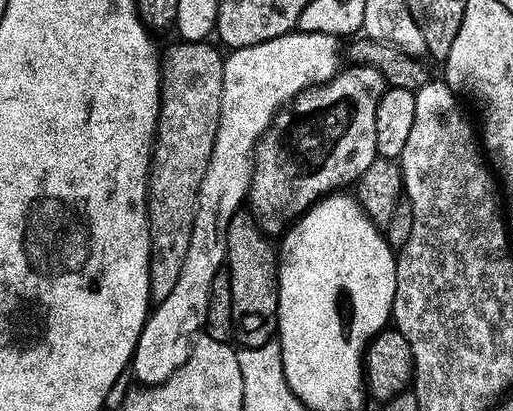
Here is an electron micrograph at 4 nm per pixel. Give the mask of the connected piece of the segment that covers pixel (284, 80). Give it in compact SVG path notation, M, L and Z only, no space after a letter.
M297 30L290 35L283 35L274 41L266 41L262 45L254 45L250 49L232 51L224 61L224 96L222 97L222 113L220 128L214 145L214 153L210 161L210 169L206 173L206 181L202 183L200 196L196 202L196 220L194 221L194 237L190 237L190 249L187 250L186 263L182 266L181 276L174 293L162 301L148 316L148 324L144 326L142 337L136 346L136 355L132 358L131 370L136 371L137 384L145 388L156 387L165 383L192 356L192 345L205 330L207 310L210 309L210 295L214 277L225 270L228 261L228 230L230 221L245 206L252 189L252 165L256 161L256 147L260 139L272 127L277 115L300 94L310 87L320 87L336 78L342 70L340 64L340 42L334 35L310 33Z

